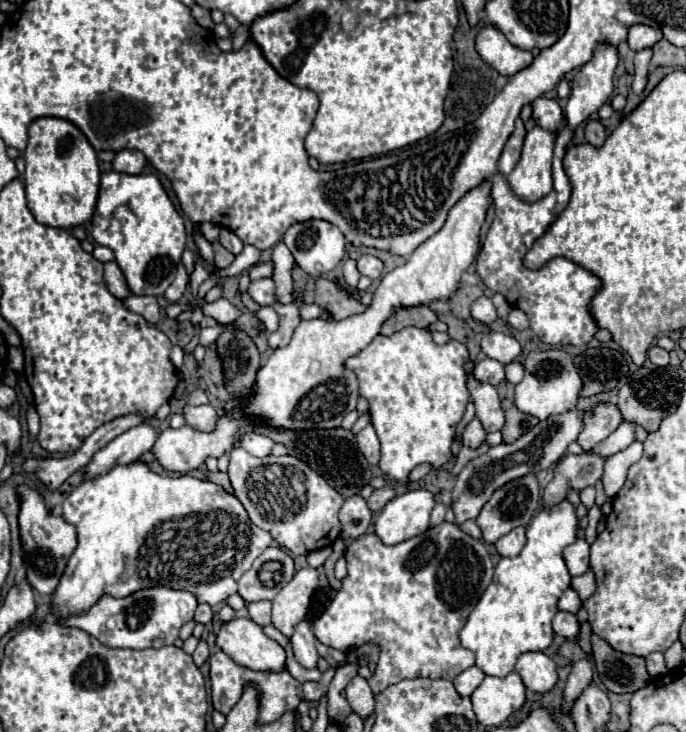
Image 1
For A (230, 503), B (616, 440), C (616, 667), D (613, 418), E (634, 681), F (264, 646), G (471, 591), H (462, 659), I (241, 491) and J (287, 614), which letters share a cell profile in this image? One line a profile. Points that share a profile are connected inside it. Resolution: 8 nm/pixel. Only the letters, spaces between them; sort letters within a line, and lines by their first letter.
A
B
C E
D
F
G H
I
J

